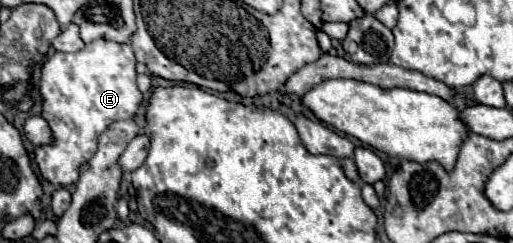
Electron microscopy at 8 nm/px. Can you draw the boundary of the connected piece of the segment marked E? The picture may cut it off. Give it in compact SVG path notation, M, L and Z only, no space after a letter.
M93 40L75 54L55 52L41 70L43 118L49 122L55 144L39 146L35 162L45 180L59 186L69 186L79 180L81 166L87 164L95 150L101 132L115 120L129 120L143 102L135 78L135 54L129 44L109 40Z

